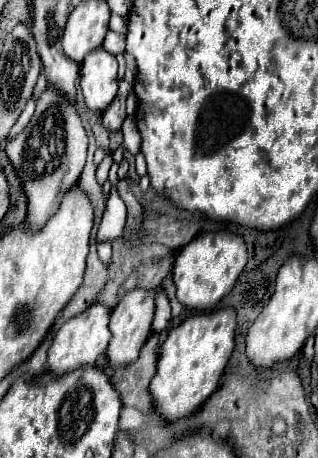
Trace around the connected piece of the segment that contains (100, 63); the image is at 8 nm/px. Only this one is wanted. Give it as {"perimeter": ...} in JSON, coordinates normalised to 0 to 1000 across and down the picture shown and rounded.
{"perimeter":[[[311,105],[267,122],[255,140],[255,197],[267,227],[292,245],[330,245],[368,205],[368,131]]]}

